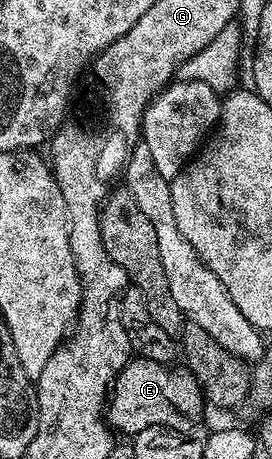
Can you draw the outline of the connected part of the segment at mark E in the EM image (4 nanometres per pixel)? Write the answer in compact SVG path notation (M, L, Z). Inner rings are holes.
M140 356L130 357L107 395L107 422L118 435L132 436L148 426L188 432L198 425L197 417L207 406L201 385L193 374L173 369L177 368Z

